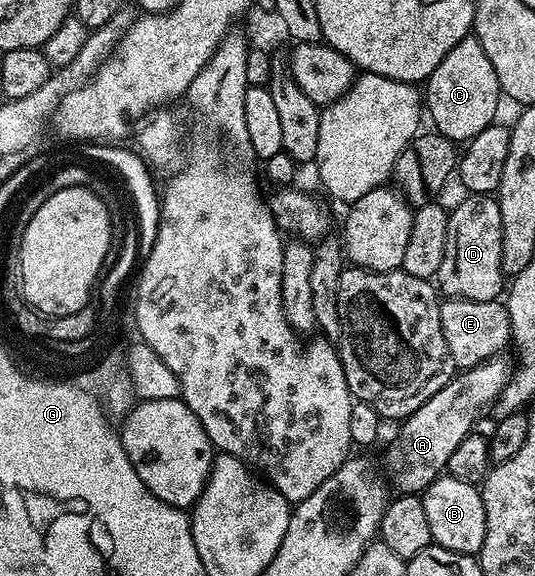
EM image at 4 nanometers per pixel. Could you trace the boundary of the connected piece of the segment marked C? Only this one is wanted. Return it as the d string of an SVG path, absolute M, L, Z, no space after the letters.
M473 34L456 42L456 46L444 54L444 62L440 62L440 66L436 66L436 70L432 70L430 77L424 81L424 108L428 120L443 136L455 142L469 142L473 136L480 134L480 130L495 123L498 100L502 99L496 70L492 70L492 62L488 62L484 46L480 46Z

